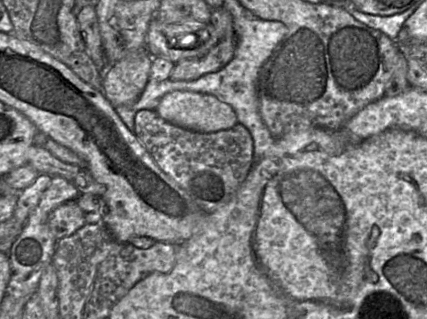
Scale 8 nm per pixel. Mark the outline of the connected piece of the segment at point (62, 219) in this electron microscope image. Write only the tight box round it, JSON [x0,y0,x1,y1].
[48,200,87,241]

